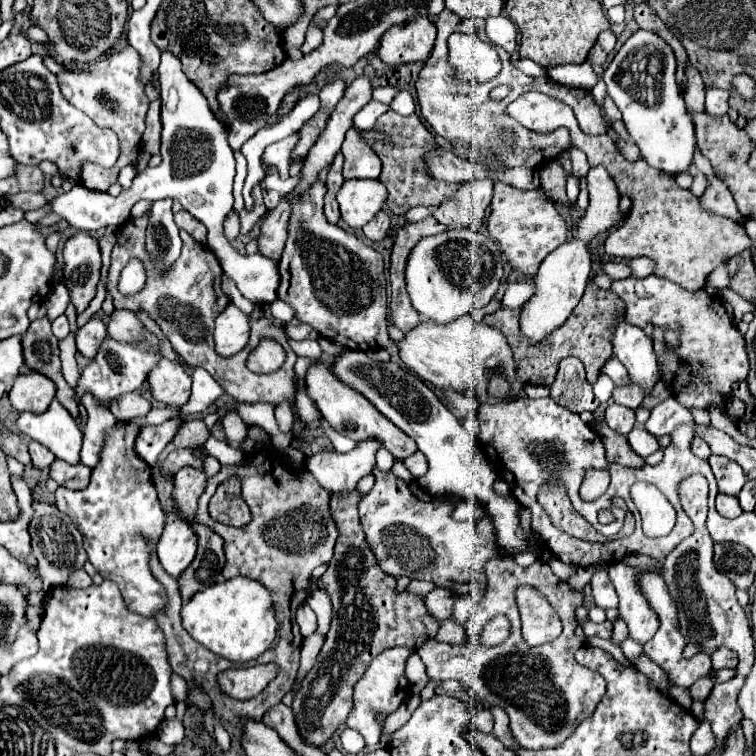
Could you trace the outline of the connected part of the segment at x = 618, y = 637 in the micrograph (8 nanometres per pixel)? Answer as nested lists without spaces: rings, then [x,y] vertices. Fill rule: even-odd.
[[[618,616],[617,620],[613,623],[612,642],[617,646],[620,646],[628,635],[629,632],[626,623],[621,616]]]

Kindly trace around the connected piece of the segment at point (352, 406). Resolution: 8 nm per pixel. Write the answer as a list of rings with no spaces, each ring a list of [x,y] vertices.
[[[320,358],[314,366],[310,366],[310,370],[306,374],[306,386],[308,386],[312,400],[316,402],[318,410],[320,410],[320,414],[324,416],[324,420],[342,436],[348,436],[356,442],[380,440],[386,446],[386,450],[390,450],[396,458],[406,458],[416,452],[416,444],[400,428],[394,428],[394,424],[390,424],[374,406],[368,404],[368,400],[362,400],[362,396],[358,396],[358,392],[354,392],[352,388],[346,388],[346,384],[342,384],[330,372],[330,364],[326,358]]]

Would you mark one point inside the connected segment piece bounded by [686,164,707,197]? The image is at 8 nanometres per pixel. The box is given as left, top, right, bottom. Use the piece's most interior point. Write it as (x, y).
(698, 186)

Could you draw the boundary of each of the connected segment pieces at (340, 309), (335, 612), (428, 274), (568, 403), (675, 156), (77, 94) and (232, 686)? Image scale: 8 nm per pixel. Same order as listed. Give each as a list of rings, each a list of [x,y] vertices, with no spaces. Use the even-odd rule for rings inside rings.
[[[314,182],[312,188],[292,202],[292,216],[290,216],[290,236],[280,258],[282,282],[278,296],[286,300],[294,310],[300,322],[310,324],[320,336],[330,338],[344,348],[362,350],[368,348],[388,348],[392,340],[386,330],[386,314],[388,314],[388,298],[386,298],[386,278],[384,278],[384,262],[382,256],[368,244],[364,244],[354,234],[348,234],[336,224],[330,224],[322,212],[322,198],[326,194],[324,182]]]
[[[352,492],[352,496],[334,496],[330,500],[330,514],[338,528],[338,540],[334,556],[320,582],[332,600],[332,628],[314,668],[304,678],[302,690],[292,704],[298,730],[302,730],[302,736],[314,746],[322,746],[332,732],[346,722],[352,708],[354,684],[362,678],[374,656],[394,646],[418,650],[440,628],[438,622],[428,616],[424,596],[406,596],[406,592],[394,594],[396,580],[378,568],[376,558],[364,540],[356,510],[358,502],[358,492]]]
[[[464,228],[446,230],[436,236],[422,238],[408,256],[406,264],[406,290],[412,306],[424,320],[446,324],[458,316],[470,314],[474,308],[486,306],[502,280],[504,260],[486,234]]]
[[[576,358],[562,360],[556,380],[550,386],[550,396],[554,398],[554,402],[578,414],[582,410],[594,412],[600,406],[600,400],[596,400],[592,384],[586,380],[582,364]]]
[[[638,30],[604,70],[604,82],[608,86],[608,96],[622,112],[622,122],[630,138],[636,142],[646,162],[658,170],[680,174],[692,162],[696,140],[694,122],[684,106],[684,96],[674,74],[676,58],[670,46],[658,34]]]
[[[122,46],[116,50],[116,54],[106,54],[106,58],[100,58],[92,64],[90,70],[86,72],[70,72],[62,70],[58,72],[58,84],[62,90],[62,96],[70,100],[70,104],[82,112],[86,112],[98,126],[106,126],[116,132],[120,140],[120,156],[118,162],[112,168],[102,168],[88,164],[82,172],[82,184],[90,190],[100,190],[106,192],[112,184],[118,180],[118,172],[126,164],[134,164],[140,138],[144,132],[144,118],[148,112],[148,98],[144,94],[144,86],[140,84],[138,78],[138,68],[140,68],[140,58],[138,52],[132,46]]]
[[[260,664],[248,668],[230,668],[218,674],[218,686],[226,696],[248,700],[256,696],[270,680],[278,676],[278,664]]]

